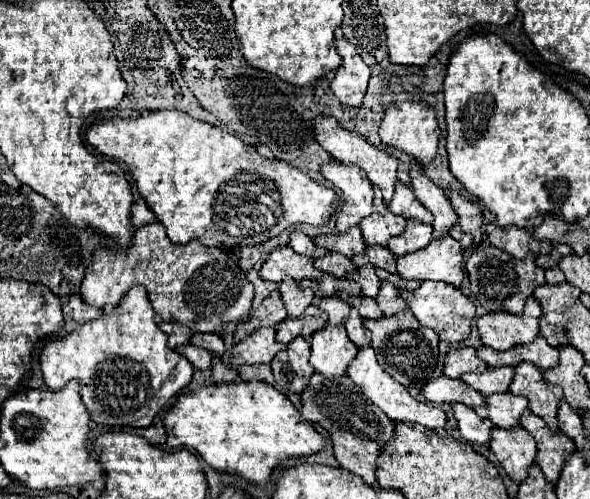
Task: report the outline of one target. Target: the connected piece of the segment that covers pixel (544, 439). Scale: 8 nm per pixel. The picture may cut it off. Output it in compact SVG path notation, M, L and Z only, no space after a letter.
M528 409L520 415L520 425L526 431L530 431L532 437L536 439L536 447L538 447L536 463L542 467L546 479L550 483L556 483L560 475L560 467L564 465L566 457L574 451L574 441L570 441L570 437L564 433L550 431L548 425Z

